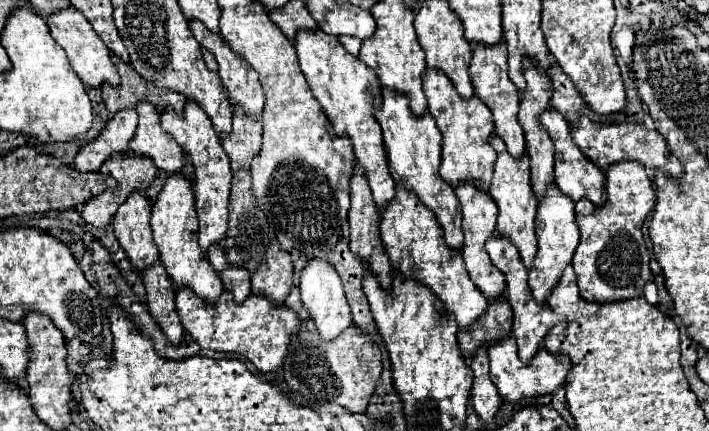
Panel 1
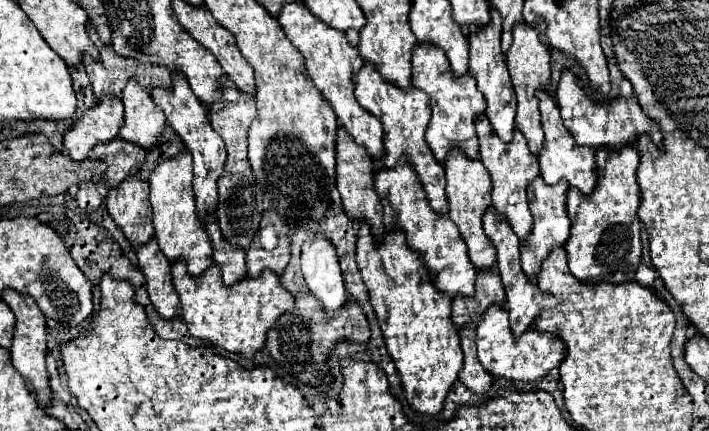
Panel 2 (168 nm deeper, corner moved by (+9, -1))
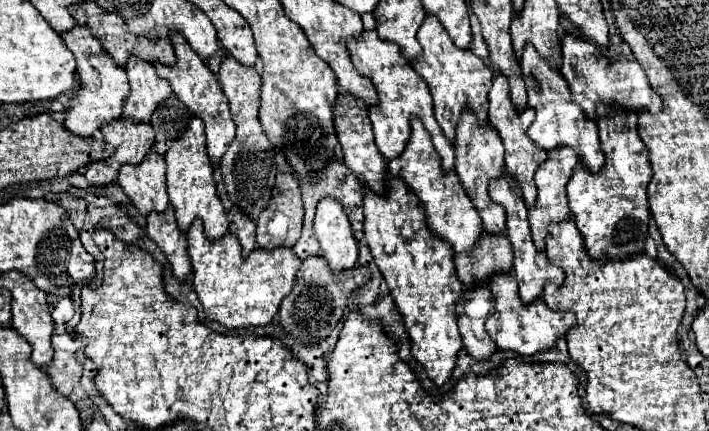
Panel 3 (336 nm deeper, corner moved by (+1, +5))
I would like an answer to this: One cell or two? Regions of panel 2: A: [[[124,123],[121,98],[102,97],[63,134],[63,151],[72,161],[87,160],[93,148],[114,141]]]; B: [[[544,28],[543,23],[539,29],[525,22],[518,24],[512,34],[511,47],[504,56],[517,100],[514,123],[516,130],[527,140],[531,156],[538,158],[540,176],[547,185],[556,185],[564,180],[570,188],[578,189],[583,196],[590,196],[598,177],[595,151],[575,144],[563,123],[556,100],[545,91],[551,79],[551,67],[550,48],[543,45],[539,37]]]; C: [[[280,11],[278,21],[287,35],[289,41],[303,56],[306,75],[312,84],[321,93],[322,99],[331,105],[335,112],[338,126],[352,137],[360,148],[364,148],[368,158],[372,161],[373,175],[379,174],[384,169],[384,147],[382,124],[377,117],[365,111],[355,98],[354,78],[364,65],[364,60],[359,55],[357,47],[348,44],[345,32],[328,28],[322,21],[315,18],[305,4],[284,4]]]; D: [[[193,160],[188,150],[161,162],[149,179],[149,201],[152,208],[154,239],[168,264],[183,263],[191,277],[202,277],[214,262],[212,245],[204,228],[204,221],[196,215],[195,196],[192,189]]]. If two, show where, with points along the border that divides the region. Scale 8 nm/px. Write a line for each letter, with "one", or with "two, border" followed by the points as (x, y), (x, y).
A: one
B: two, border (544, 90), (542, 89), (536, 95), (539, 99), (539, 122), (544, 137), (538, 157)
C: one
D: one

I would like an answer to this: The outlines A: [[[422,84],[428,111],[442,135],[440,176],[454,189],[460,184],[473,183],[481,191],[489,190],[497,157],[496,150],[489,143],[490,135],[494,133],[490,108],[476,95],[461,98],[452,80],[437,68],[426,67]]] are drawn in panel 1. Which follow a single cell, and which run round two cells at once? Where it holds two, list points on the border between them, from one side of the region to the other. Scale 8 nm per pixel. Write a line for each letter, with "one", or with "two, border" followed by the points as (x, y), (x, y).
A: one

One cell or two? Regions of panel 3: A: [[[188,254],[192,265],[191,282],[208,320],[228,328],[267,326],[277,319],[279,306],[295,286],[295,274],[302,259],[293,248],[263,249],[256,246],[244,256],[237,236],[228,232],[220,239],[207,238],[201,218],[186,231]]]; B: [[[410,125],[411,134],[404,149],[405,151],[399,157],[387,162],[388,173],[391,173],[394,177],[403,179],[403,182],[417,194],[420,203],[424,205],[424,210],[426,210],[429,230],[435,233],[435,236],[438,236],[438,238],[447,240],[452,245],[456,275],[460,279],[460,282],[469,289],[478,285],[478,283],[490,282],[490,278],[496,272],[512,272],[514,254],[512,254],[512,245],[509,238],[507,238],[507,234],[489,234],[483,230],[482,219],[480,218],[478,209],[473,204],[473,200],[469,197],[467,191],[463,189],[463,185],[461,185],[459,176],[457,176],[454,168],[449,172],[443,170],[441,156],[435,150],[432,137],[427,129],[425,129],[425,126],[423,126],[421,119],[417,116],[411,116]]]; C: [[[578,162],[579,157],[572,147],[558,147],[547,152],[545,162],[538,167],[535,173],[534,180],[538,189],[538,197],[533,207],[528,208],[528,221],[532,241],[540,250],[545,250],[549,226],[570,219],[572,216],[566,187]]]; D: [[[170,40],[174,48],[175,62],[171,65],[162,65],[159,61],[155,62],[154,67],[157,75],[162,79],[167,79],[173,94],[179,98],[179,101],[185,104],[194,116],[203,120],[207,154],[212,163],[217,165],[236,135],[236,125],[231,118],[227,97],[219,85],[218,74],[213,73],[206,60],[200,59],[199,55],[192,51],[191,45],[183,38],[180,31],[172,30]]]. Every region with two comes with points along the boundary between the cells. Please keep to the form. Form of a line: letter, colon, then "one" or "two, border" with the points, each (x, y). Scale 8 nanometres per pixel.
A: one
B: two, border (484, 230), (469, 250), (454, 252)
C: one
D: one

